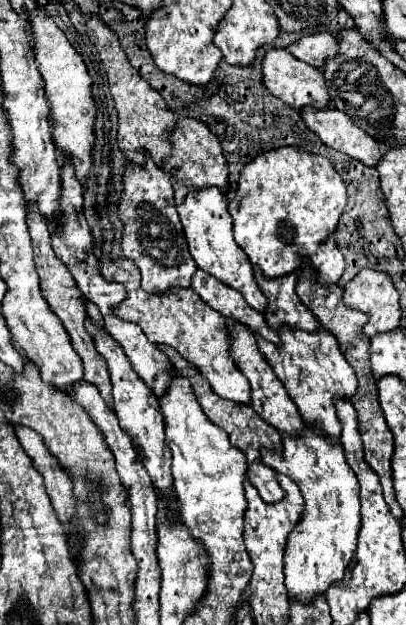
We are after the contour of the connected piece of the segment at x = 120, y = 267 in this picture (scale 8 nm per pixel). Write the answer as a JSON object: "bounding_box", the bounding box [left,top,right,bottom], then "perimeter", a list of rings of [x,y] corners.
{"bounding_box":[100,258,250,404],"perimeter":[[[126,258],[108,262],[100,260],[100,274],[106,280],[124,284],[126,288],[126,298],[114,306],[114,314],[118,314],[118,318],[138,324],[150,342],[176,348],[182,358],[186,358],[206,376],[218,396],[240,404],[250,404],[250,384],[228,354],[230,338],[226,332],[226,318],[222,318],[222,314],[210,310],[210,306],[206,306],[206,302],[202,302],[190,288],[174,286],[174,290],[166,290],[166,294],[144,292],[140,286],[140,270]]]}

